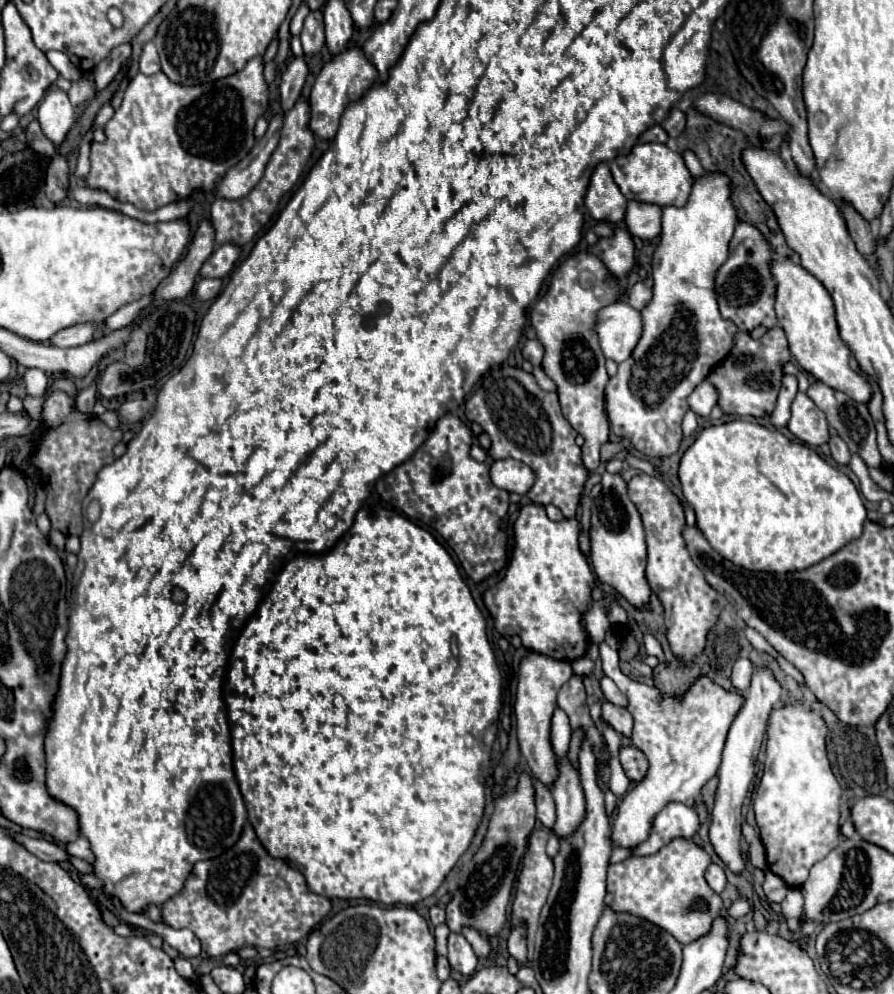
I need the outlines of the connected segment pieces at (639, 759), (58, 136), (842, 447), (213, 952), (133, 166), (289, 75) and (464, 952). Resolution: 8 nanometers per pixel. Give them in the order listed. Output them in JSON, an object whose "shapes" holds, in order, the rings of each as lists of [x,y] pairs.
{"shapes":[[[[623,747],[621,753],[619,753],[619,759],[621,759],[621,765],[623,765],[629,779],[641,781],[645,777],[649,765],[647,765],[647,757],[639,749]]],[[[55,83],[45,91],[45,97],[41,99],[41,103],[37,107],[37,119],[41,123],[43,133],[55,145],[59,145],[65,139],[67,131],[75,123],[75,115],[73,115],[69,97]]],[[[831,435],[831,439],[829,439],[829,449],[831,449],[831,455],[833,455],[833,459],[835,459],[837,463],[841,463],[841,465],[847,465],[847,463],[849,463],[851,453],[849,453],[845,441],[843,441],[839,435]]],[[[249,823],[245,825],[241,839],[227,853],[223,853],[217,859],[195,863],[191,875],[187,877],[183,893],[169,899],[161,907],[165,923],[175,929],[183,929],[183,927],[191,929],[199,937],[203,951],[211,957],[223,957],[247,945],[275,949],[275,947],[297,943],[321,923],[321,919],[329,913],[329,909],[331,909],[331,901],[323,895],[309,891],[305,885],[305,877],[299,871],[295,871],[283,859],[273,859],[263,849],[261,841],[257,839]]],[[[261,57],[251,59],[241,71],[203,85],[181,85],[173,83],[163,75],[137,73],[123,97],[121,107],[109,119],[105,127],[107,141],[91,143],[91,171],[89,187],[103,189],[121,203],[133,203],[145,211],[157,211],[169,203],[187,199],[193,191],[213,191],[215,183],[225,175],[225,171],[237,165],[255,145],[253,127],[255,121],[269,107],[269,89],[263,79]]],[[[295,57],[291,61],[291,65],[287,67],[287,71],[283,73],[281,77],[281,85],[279,85],[279,101],[281,101],[281,107],[283,111],[291,109],[293,103],[297,101],[297,97],[301,95],[301,87],[305,83],[305,77],[309,73],[309,67],[305,63],[305,57]]],[[[451,933],[449,935],[449,953],[447,959],[453,967],[453,971],[461,973],[463,977],[471,975],[477,967],[477,957],[471,949],[471,945],[467,943],[467,939],[461,933]]]]}

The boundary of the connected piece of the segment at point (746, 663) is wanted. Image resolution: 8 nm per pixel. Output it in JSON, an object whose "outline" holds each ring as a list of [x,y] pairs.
{"outline":[[[737,659],[737,663],[733,665],[733,673],[731,673],[733,687],[739,691],[747,691],[751,677],[753,677],[753,663],[749,659]]]}

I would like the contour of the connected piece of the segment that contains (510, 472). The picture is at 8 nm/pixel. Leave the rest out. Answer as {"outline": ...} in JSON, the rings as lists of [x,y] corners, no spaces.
{"outline":[[[499,459],[491,465],[491,481],[499,489],[525,495],[531,489],[535,475],[525,463],[517,459]]]}

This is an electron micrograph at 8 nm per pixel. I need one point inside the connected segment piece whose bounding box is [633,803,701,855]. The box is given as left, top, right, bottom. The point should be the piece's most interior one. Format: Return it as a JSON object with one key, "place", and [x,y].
{"place":[676,820]}

